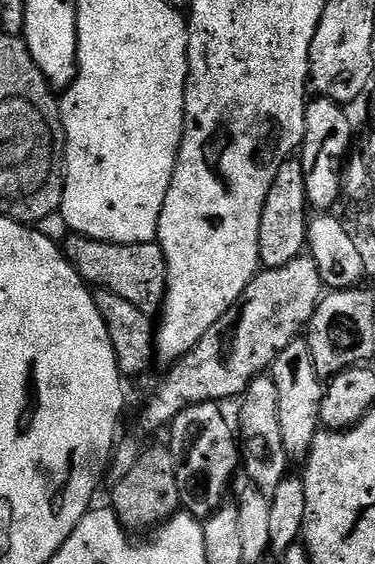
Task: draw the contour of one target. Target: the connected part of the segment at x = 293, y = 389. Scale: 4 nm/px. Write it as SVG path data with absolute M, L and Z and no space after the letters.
M308 339L292 340L287 350L283 350L279 358L275 358L271 375L275 382L275 390L279 390L279 431L283 434L283 450L287 450L290 461L304 462L308 460L313 439L317 437L321 428L321 403L325 397L323 377L315 370L315 358L311 358L311 346Z

